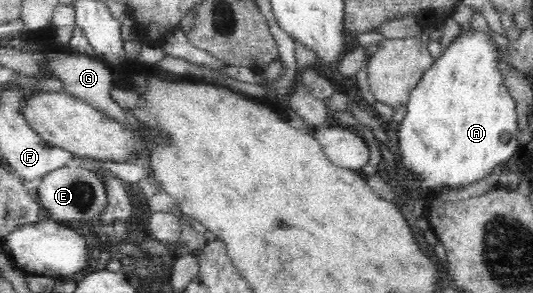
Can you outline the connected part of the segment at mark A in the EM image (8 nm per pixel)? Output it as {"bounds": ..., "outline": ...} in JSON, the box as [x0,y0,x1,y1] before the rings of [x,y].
{"bounds":[397,30,517,199],"outline":[[[470,30],[467,34],[456,38],[445,50],[443,50],[441,56],[435,60],[435,64],[422,74],[421,80],[417,83],[417,86],[413,90],[410,90],[408,101],[405,104],[407,112],[403,122],[397,130],[397,138],[399,138],[399,167],[405,170],[405,174],[409,176],[411,184],[415,184],[419,188],[419,196],[423,199],[432,199],[437,197],[442,190],[446,188],[455,190],[461,190],[461,188],[467,188],[483,178],[487,178],[491,172],[495,172],[495,168],[501,166],[501,162],[507,163],[507,160],[513,156],[517,150],[517,113],[515,110],[515,101],[513,97],[506,90],[503,84],[503,77],[499,71],[498,54],[496,53],[497,45],[495,40],[490,34],[484,32],[477,32],[476,30]]]}

